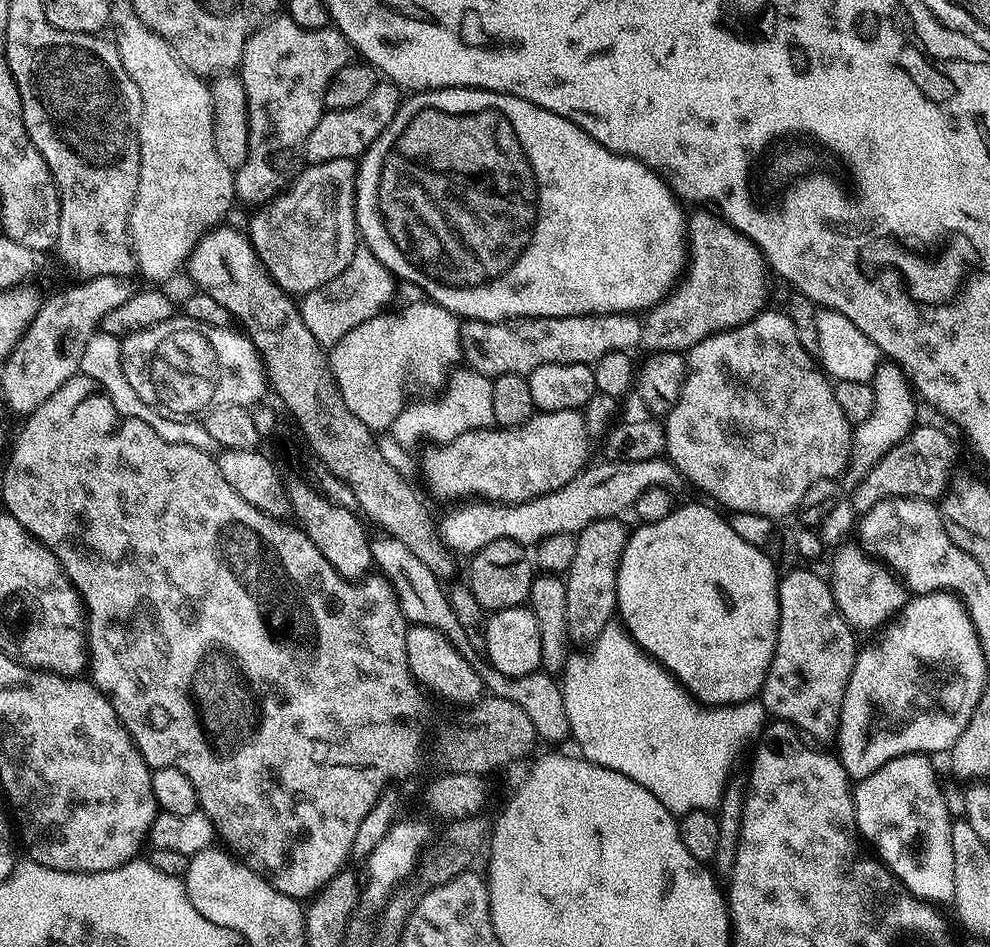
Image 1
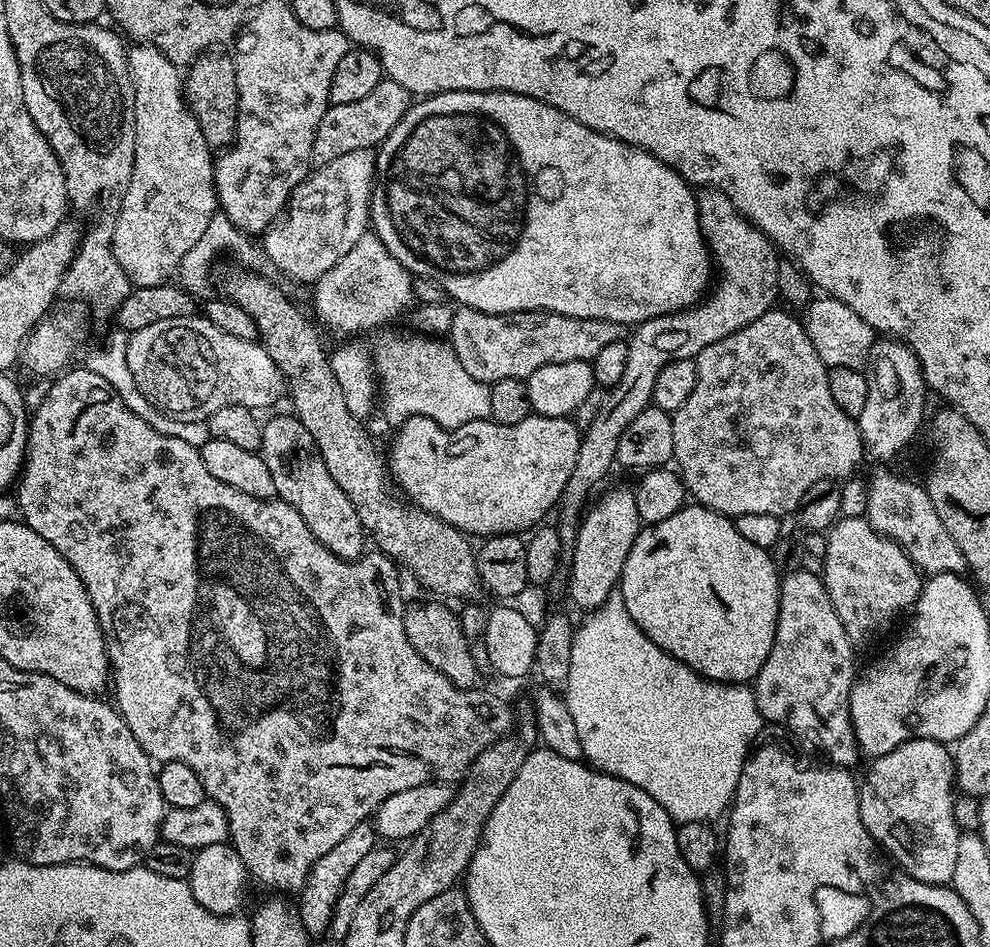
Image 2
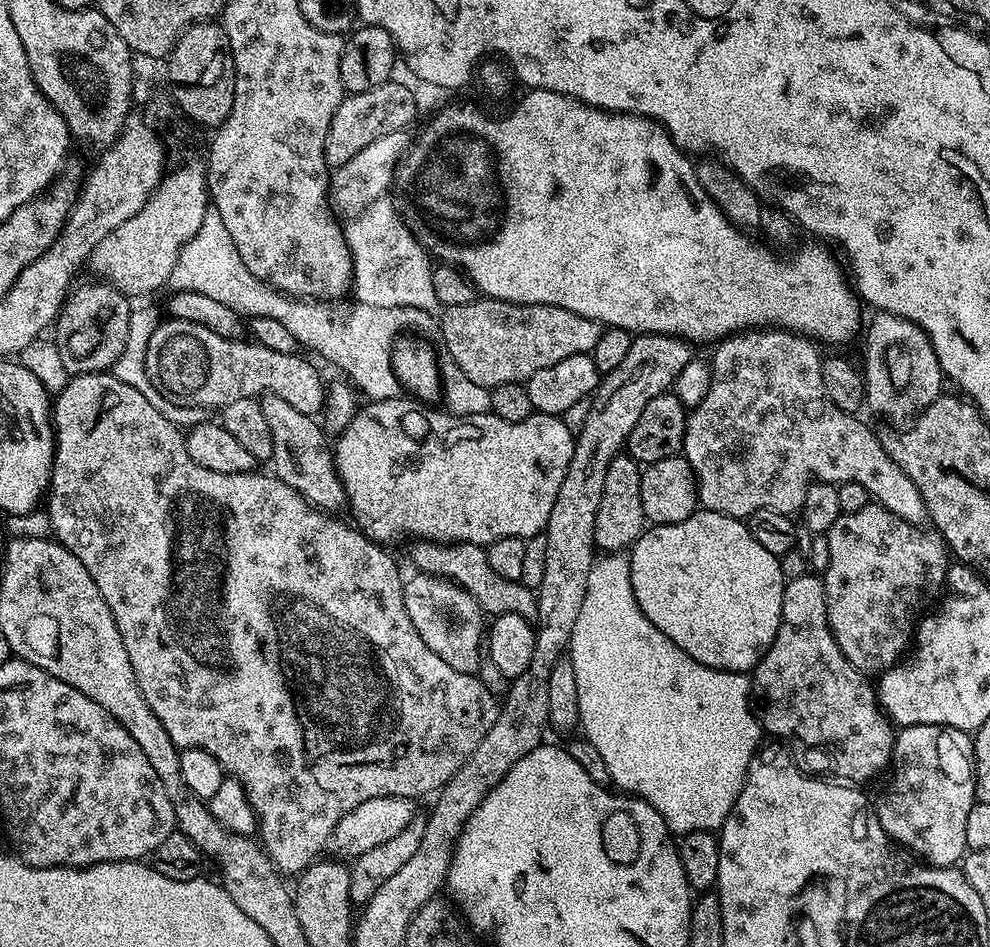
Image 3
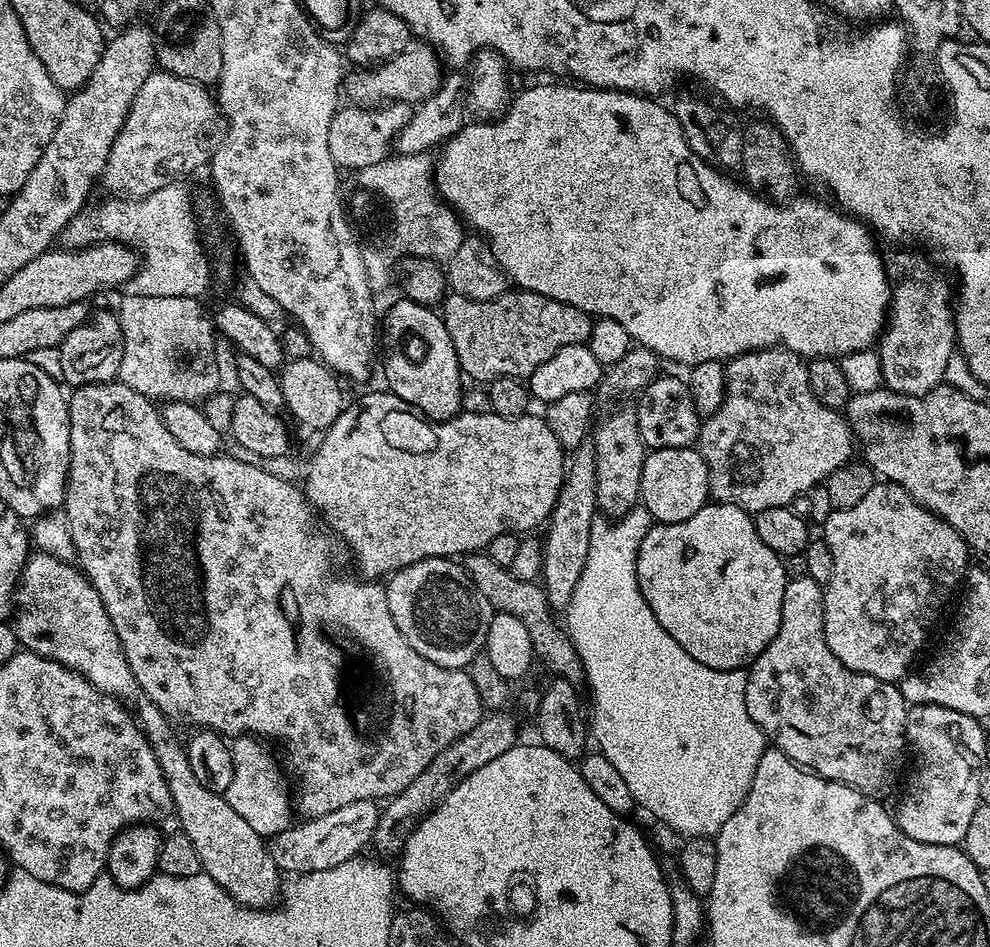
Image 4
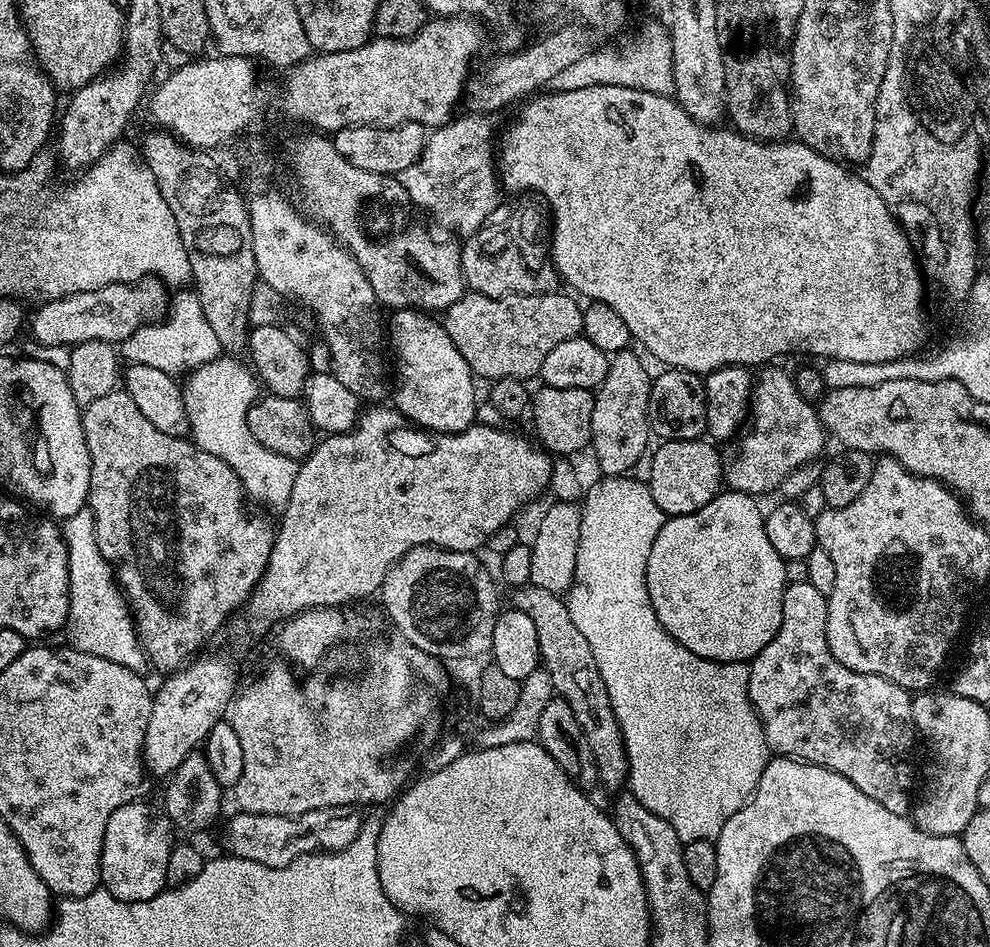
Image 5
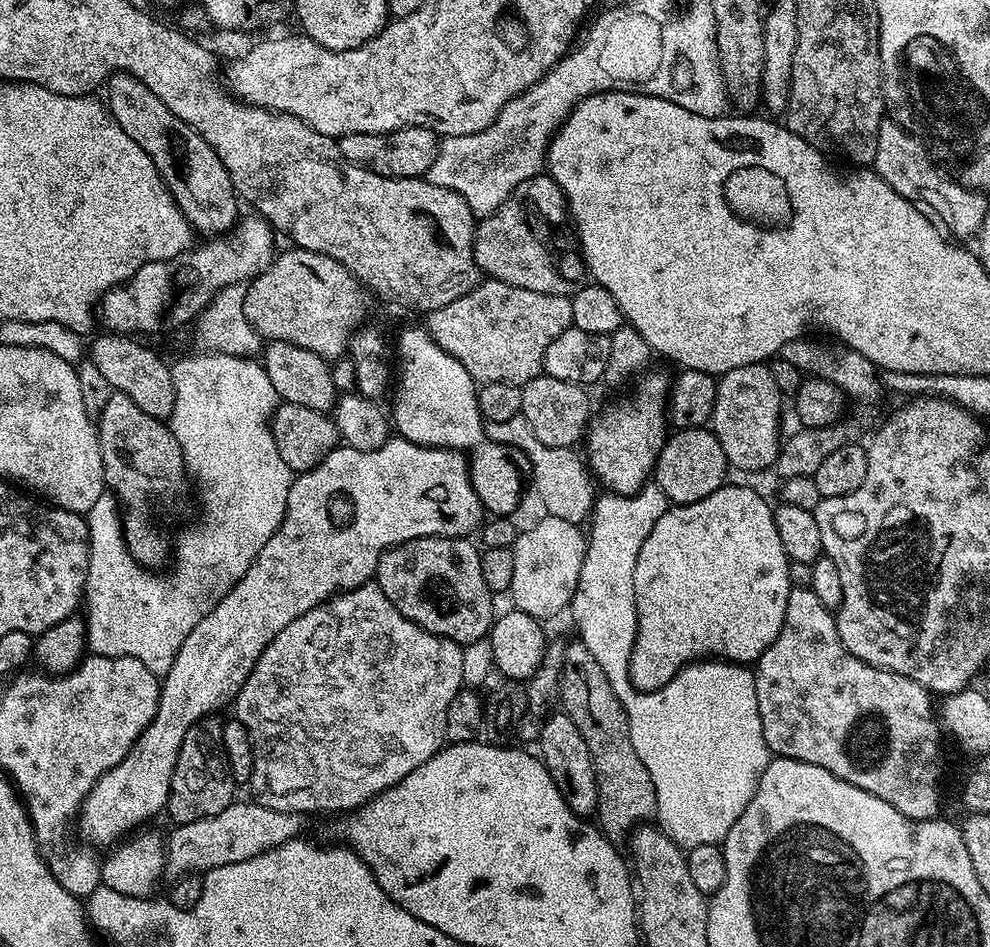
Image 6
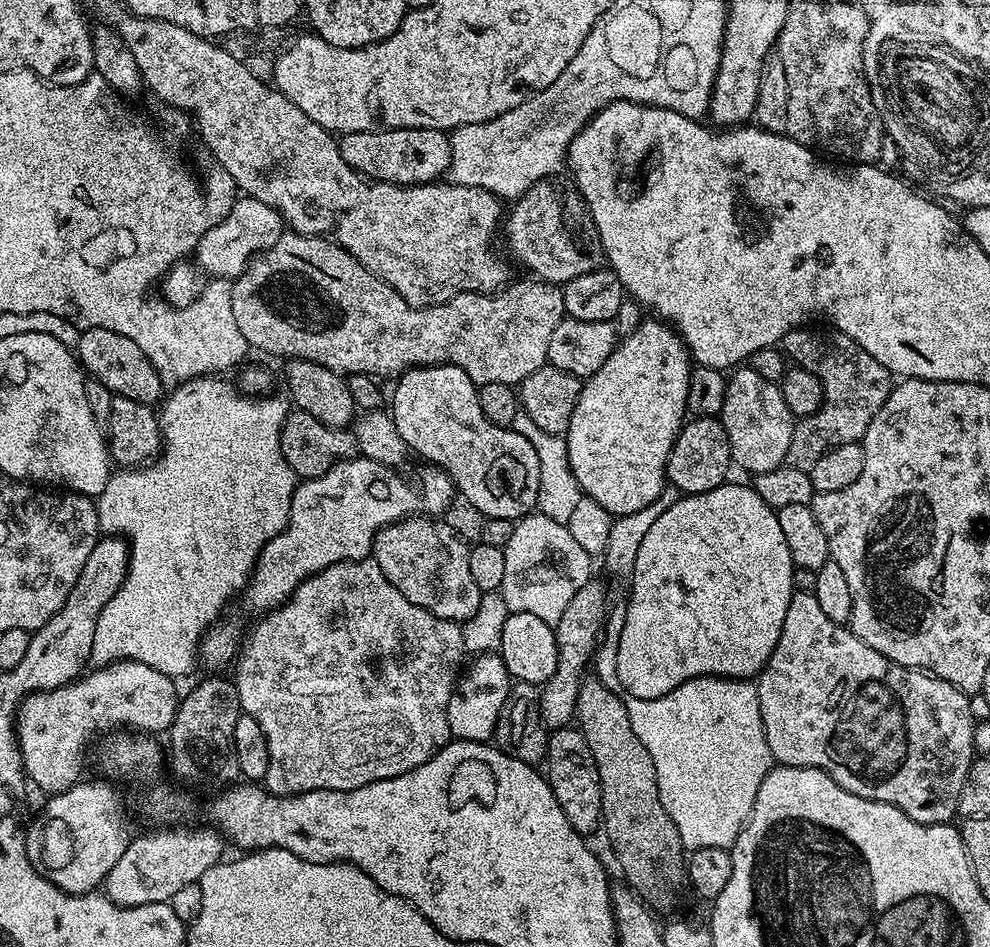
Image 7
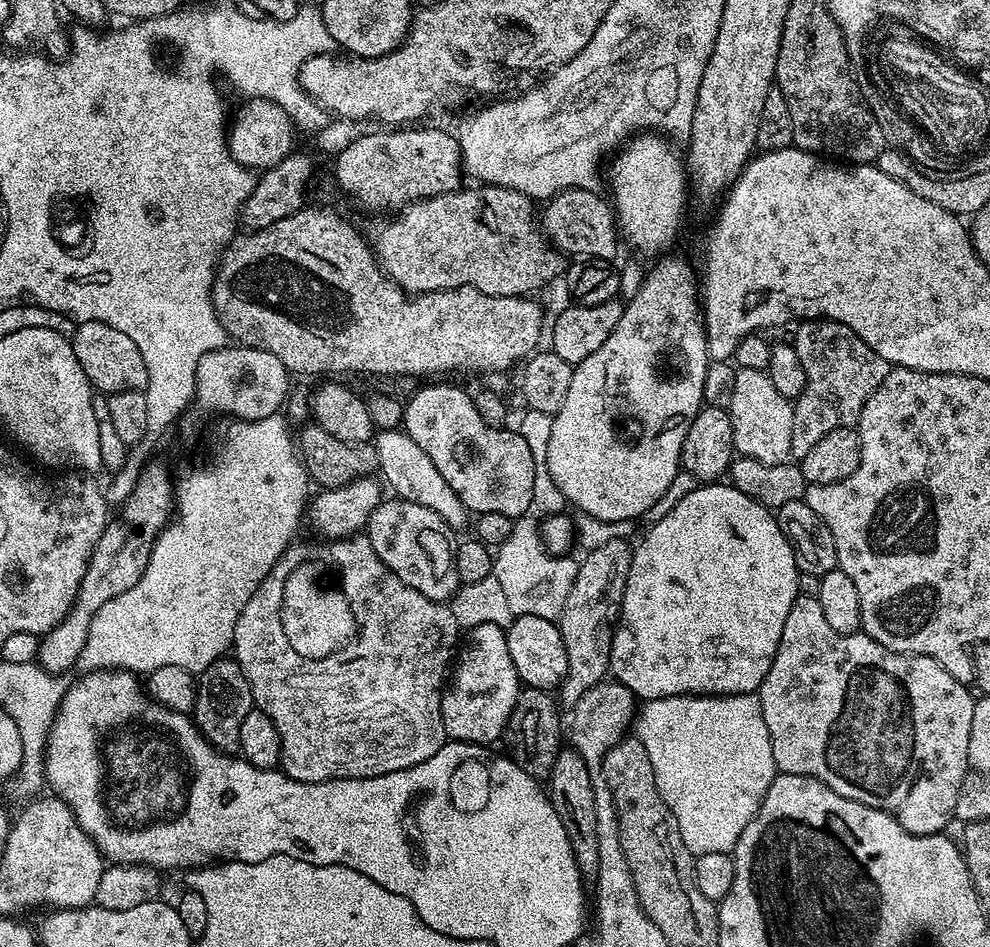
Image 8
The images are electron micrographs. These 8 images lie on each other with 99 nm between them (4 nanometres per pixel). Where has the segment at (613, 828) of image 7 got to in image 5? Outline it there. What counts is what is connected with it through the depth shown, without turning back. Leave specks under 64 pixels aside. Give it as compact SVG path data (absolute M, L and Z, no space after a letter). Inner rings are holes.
M531 582L513 587L511 592L511 607L527 614L534 622L534 630L538 630L542 667L550 674L553 693L559 699L570 702L570 710L574 710L574 718L578 718L578 726L582 726L582 734L586 734L586 742L590 742L590 750L594 750L599 783L608 788L623 789L628 779L624 735L611 706L606 684L598 672L593 651L585 635L574 626L565 597L550 590L542 590L542 586Z

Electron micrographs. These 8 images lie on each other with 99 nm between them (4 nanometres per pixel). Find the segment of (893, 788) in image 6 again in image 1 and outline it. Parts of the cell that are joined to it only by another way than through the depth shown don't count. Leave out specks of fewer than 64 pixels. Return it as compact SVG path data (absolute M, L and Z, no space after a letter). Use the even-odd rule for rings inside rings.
M798 566L793 572L783 573L776 585L780 599L778 638L774 658L764 679L762 703L771 715L773 712L780 719L777 721L794 725L805 737L831 741L840 730L840 711L858 651L857 633L841 616L834 602L831 583L808 568L811 567Z

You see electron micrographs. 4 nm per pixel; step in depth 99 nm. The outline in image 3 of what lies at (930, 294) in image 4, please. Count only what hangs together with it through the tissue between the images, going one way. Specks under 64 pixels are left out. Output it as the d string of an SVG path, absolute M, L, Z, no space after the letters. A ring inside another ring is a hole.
M877 311L876 316L868 324L868 333L864 336L864 391L866 393L867 411L877 412L894 423L903 425L911 421L930 402L934 402L943 393L944 375L938 358L934 354L934 346L930 338L914 322L889 312Z

